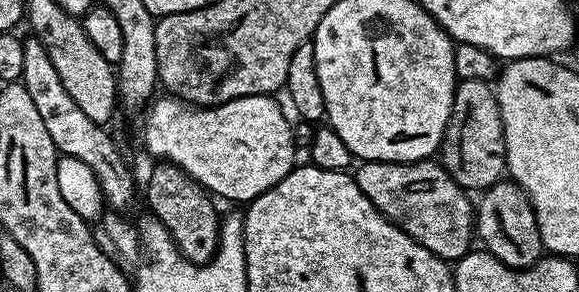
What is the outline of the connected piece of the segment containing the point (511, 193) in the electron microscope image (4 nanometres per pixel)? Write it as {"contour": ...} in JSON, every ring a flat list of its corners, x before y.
{"contour":[[512,179,497,181,490,189,484,190,480,197,481,202,478,200,475,205,475,233,479,241,485,244,482,246,487,252,512,269,530,269,536,261,541,260,543,246,539,235,539,223,535,219,529,196,517,186,517,182]]}

